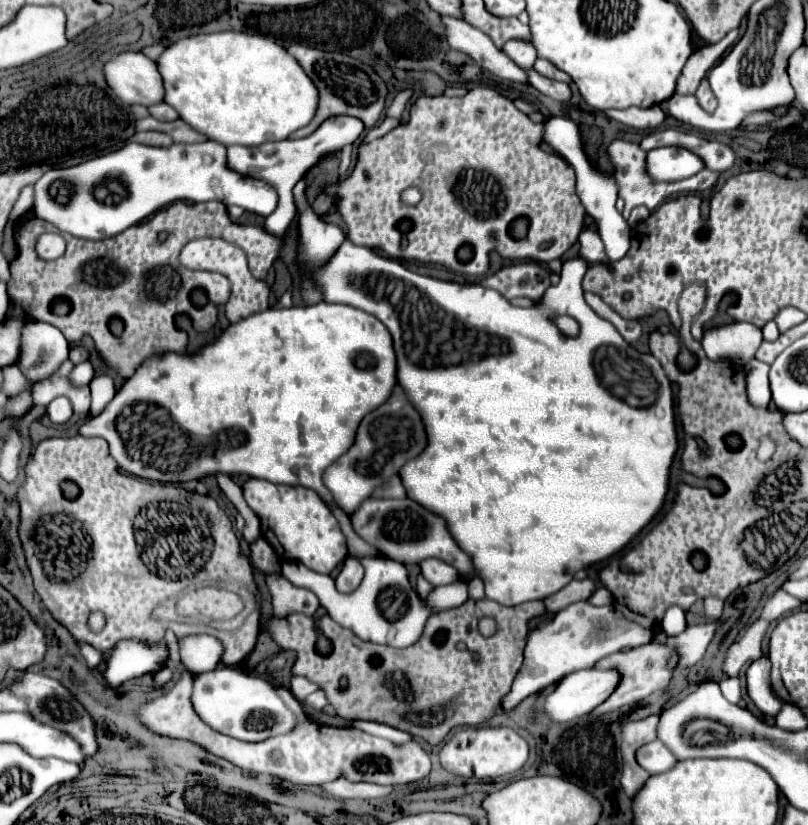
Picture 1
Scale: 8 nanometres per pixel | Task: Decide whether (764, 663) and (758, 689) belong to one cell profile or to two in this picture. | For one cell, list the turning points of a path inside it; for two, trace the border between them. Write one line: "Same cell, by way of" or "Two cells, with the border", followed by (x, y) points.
Same cell, by way of (758, 676)

